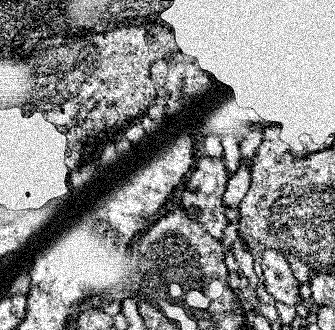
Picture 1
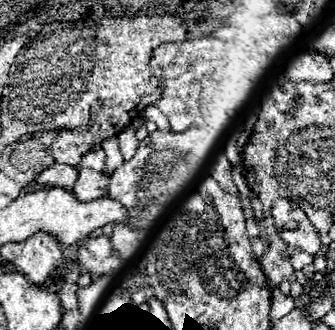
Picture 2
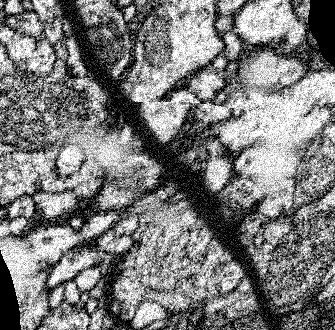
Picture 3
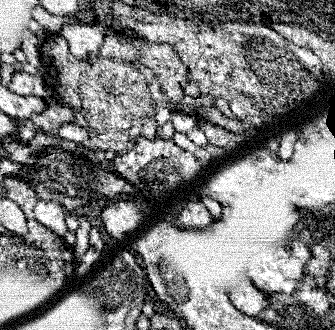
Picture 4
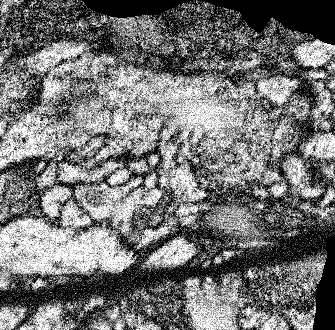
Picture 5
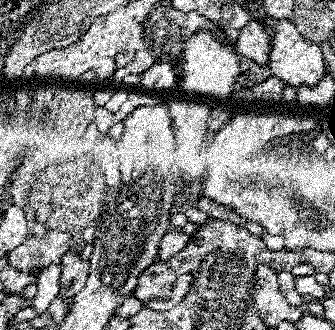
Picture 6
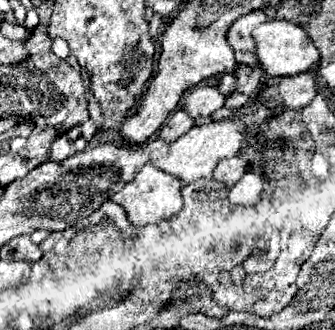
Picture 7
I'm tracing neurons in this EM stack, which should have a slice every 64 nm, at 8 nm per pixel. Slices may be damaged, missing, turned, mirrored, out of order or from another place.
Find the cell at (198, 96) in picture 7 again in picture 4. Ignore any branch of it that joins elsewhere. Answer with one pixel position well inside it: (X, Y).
(195, 216)

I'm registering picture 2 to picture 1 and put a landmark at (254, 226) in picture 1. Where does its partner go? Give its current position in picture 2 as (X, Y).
(263, 173)

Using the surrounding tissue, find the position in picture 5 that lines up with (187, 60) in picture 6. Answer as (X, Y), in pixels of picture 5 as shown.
(35, 227)

